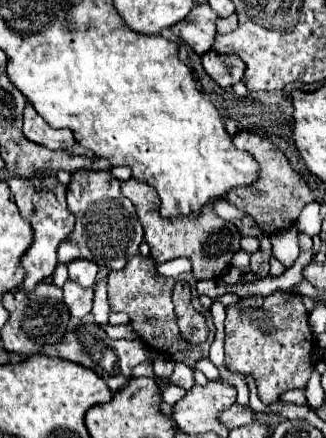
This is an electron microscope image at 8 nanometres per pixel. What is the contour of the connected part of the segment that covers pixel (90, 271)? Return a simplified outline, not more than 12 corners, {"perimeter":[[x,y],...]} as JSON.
{"perimeter":[[86,259],[68,265],[70,279],[92,287],[98,265]]}

